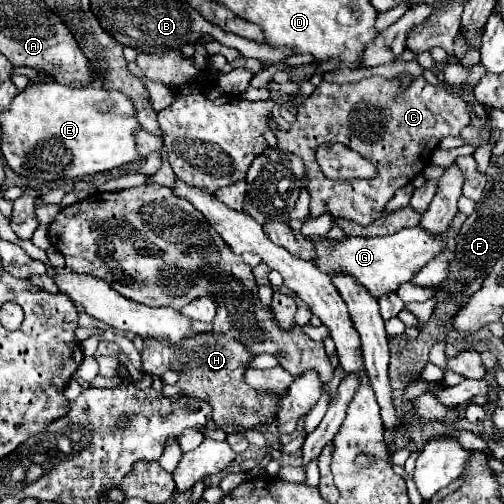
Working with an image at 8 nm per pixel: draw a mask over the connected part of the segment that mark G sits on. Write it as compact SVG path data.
M423 227L401 229L385 237L347 237L341 241L323 241L315 247L311 259L319 271L327 275L351 275L375 299L395 293L401 283L425 267L439 251L443 251L443 235L429 235Z

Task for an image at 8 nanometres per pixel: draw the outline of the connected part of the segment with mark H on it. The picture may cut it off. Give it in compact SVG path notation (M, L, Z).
M201 331L193 337L181 339L181 343L145 339L141 351L141 373L159 377L165 385L177 385L187 397L207 401L213 407L213 421L221 429L229 425L255 429L275 421L277 401L269 395L259 395L259 391L245 383L245 369L253 357L255 355L241 341L215 335L213 331Z

